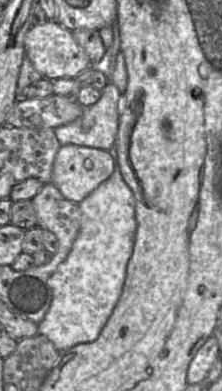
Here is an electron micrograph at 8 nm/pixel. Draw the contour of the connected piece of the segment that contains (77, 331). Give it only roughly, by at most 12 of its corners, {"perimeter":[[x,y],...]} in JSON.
{"perimeter":[[114,171],[79,234],[38,324],[60,352],[99,336],[122,293],[135,197]]}

